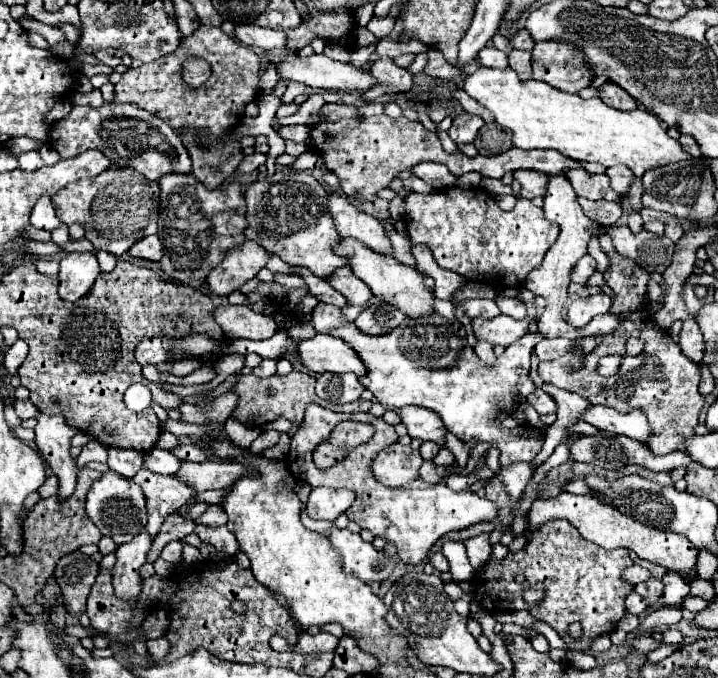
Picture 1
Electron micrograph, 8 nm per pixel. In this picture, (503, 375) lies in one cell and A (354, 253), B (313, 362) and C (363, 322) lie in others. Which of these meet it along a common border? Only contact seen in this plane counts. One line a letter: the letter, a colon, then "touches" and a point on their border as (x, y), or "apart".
A: touches (419, 316)
B: touches (350, 347)
C: touches (377, 334)

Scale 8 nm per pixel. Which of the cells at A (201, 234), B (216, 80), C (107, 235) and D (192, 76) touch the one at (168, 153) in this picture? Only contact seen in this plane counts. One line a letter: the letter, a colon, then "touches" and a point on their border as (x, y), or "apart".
A: touches (173, 173)
B: touches (150, 112)
C: touches (137, 172)
D: apart

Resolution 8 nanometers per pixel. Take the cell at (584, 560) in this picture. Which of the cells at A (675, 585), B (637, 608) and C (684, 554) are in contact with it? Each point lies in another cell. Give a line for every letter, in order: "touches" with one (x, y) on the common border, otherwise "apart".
A: apart
B: touches (625, 599)
C: touches (581, 534)

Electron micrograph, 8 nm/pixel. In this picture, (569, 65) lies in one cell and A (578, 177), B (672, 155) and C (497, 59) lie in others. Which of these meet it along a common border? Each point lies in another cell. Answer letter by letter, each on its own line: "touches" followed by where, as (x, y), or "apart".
A: apart
B: touches (553, 86)
C: apart

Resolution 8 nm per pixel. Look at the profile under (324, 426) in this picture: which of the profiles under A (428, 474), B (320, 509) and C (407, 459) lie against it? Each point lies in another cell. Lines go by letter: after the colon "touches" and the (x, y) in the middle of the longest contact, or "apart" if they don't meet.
A: touches (429, 482)
B: touches (340, 487)
C: touches (382, 482)

